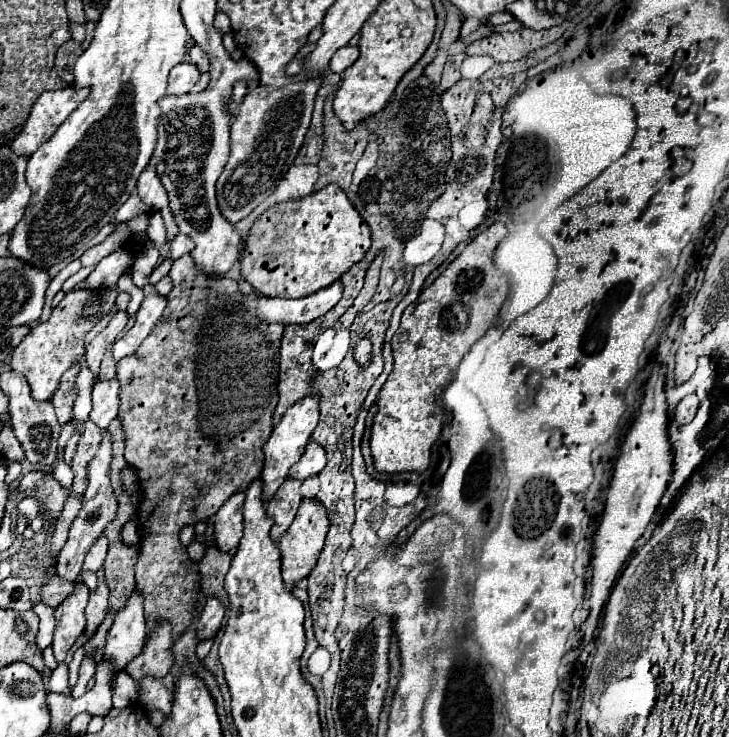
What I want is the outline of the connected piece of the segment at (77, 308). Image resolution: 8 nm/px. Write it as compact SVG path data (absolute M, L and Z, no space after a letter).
M89 287L67 291L59 305L51 311L51 317L45 323L39 323L35 329L31 329L31 333L21 341L17 351L13 351L11 367L13 371L21 371L25 375L31 387L31 397L35 401L49 401L59 387L61 375L83 359L85 335L97 325L97 321L103 315L107 315L115 307L117 293L117 287L99 287L99 293L97 289Z

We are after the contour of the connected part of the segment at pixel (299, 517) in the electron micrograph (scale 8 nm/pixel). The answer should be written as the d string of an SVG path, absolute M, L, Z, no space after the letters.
M303 499L289 531L279 539L279 549L283 555L281 569L283 569L283 581L287 587L293 587L295 583L305 579L313 571L313 567L317 565L317 559L319 559L319 553L325 545L327 529L329 529L329 519L327 519L325 507L321 507L321 503L317 503L315 499Z

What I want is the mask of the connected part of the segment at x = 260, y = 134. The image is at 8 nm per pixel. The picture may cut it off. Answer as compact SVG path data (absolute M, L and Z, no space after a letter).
M321 75L311 81L285 85L281 89L259 85L245 95L231 123L231 155L217 181L219 209L229 223L237 223L247 217L277 189L285 169L289 169L303 147L319 85Z

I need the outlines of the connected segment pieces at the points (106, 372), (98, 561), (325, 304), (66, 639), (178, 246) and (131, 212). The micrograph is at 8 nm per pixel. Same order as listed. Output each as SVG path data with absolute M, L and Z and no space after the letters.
M107 351L101 363L101 375L99 379L113 379L115 377L115 359L111 351Z
M101 533L99 539L89 549L89 553L85 557L85 563L83 563L83 569L89 569L89 571L97 573L99 567L103 565L103 561L105 561L105 555L107 555L107 537L105 537L105 533Z
M335 281L333 285L303 297L303 299L269 299L269 297L245 297L245 307L253 311L255 315L263 317L267 323L311 323L317 317L325 315L329 309L333 309L343 295L341 281Z
M77 581L75 591L71 597L67 597L57 609L55 609L55 639L53 639L53 653L59 663L65 661L67 651L71 645L83 635L85 631L85 605L89 599L89 589Z
M179 233L179 235L169 243L169 249L167 249L167 255L165 255L165 257L169 257L169 259L179 259L181 255L191 253L193 247L195 247L195 243L193 243L189 237L185 237L185 235Z
M133 193L133 195L131 195L131 197L117 209L117 213L115 213L115 221L129 221L129 219L133 219L133 217L145 213L145 211L147 211L147 209L143 209L143 203L141 203L139 195Z

